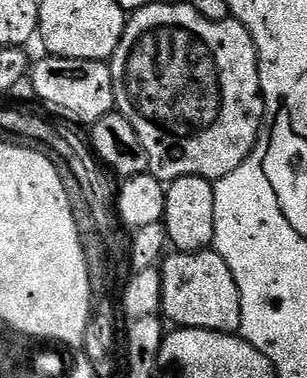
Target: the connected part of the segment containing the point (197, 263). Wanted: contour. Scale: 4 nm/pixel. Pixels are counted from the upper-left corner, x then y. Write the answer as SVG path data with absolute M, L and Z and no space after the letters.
M178 251L172 252L170 255L164 256L161 261L159 274L161 275L161 313L168 322L172 321L172 326L180 329L208 329L209 331L217 331L218 333L229 333L232 335L238 334L241 330L241 295L237 291L237 279L233 279L233 271L229 271L229 263L225 263L225 259L221 259L221 255L214 251L204 251L201 253L181 253Z

